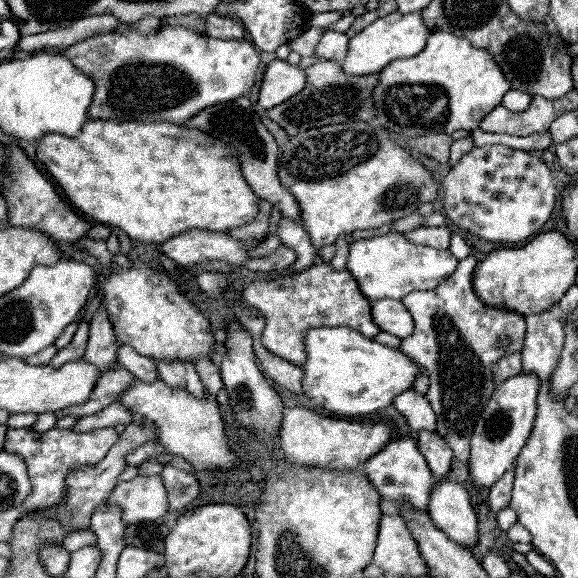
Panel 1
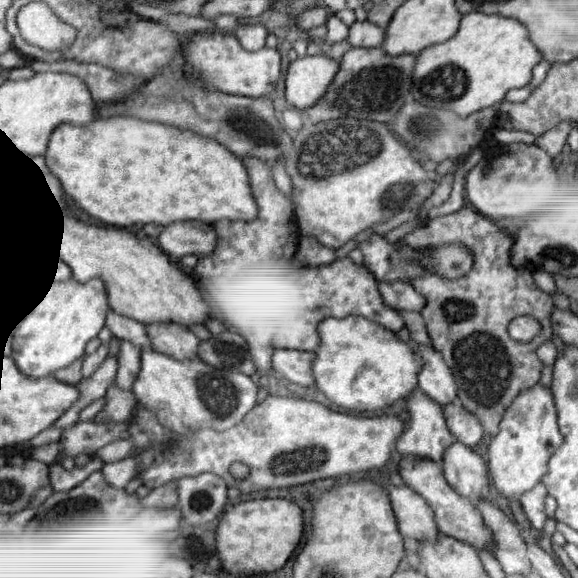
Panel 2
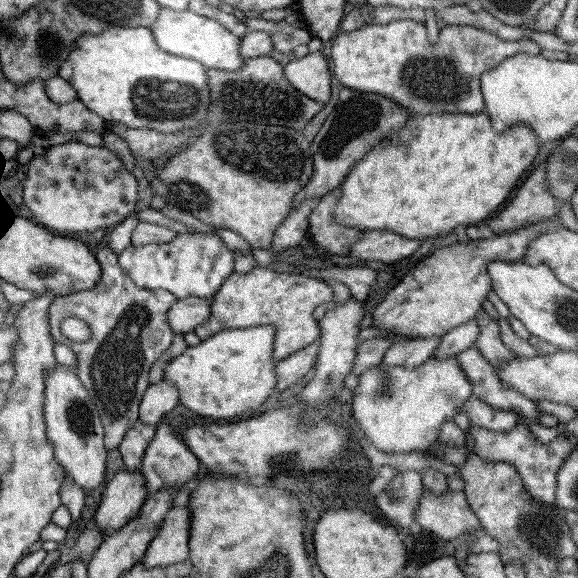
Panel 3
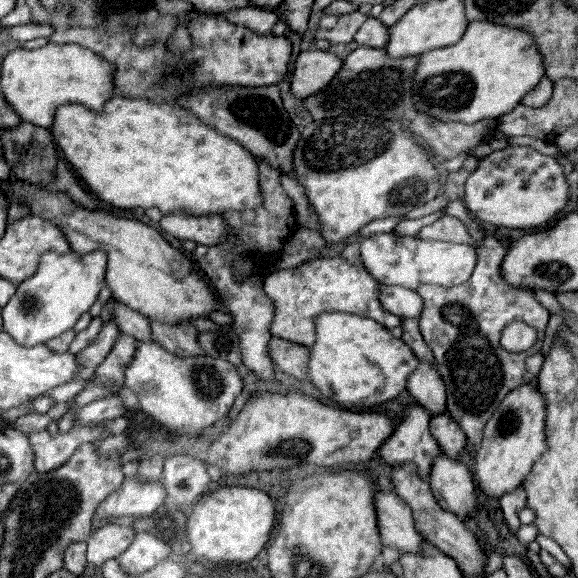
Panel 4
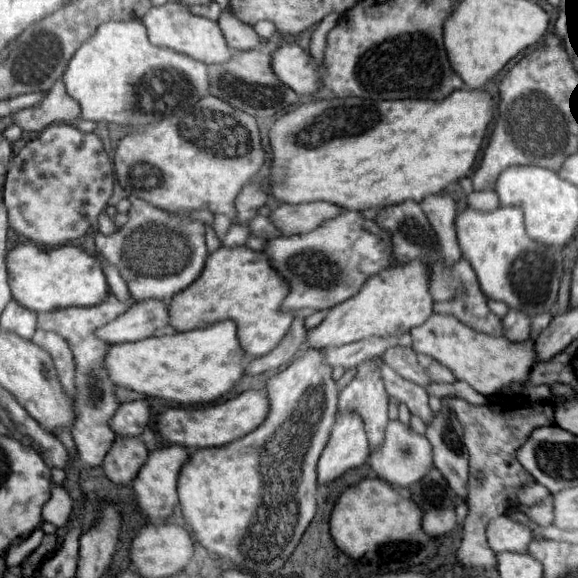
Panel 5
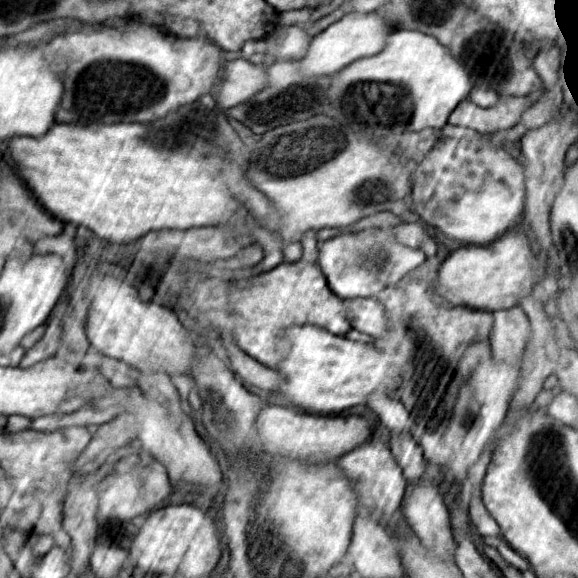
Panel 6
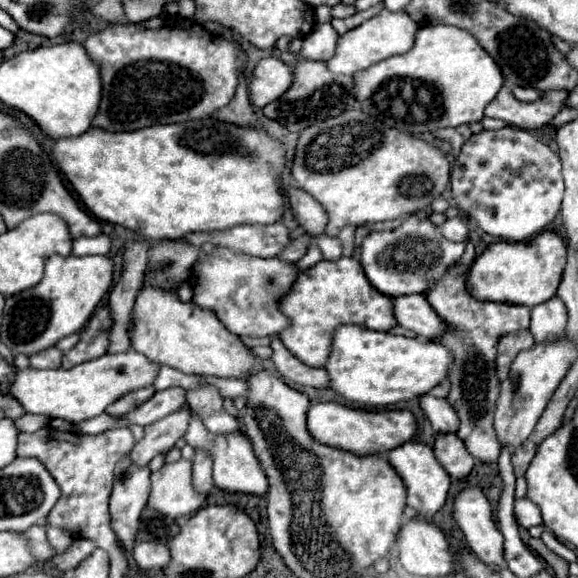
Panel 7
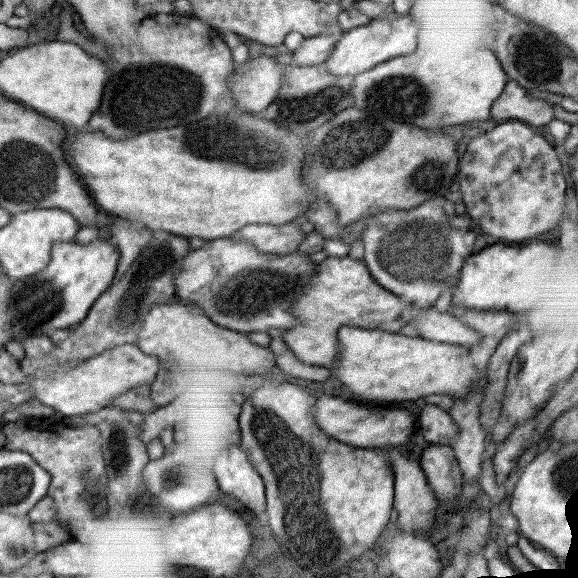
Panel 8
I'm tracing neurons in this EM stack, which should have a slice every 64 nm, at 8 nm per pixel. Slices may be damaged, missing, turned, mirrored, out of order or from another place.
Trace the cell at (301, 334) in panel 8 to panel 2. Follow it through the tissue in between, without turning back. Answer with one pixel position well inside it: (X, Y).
(305, 296)

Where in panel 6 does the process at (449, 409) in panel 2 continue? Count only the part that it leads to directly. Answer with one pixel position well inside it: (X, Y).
(408, 456)

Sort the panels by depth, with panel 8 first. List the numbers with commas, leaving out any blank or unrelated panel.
8, 5, 7, 6, 1, 3, 4, 2

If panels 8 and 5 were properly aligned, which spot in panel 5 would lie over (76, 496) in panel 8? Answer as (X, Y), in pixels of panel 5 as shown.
(496, 472)

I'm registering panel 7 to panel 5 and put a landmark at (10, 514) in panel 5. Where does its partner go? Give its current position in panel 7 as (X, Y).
(572, 512)

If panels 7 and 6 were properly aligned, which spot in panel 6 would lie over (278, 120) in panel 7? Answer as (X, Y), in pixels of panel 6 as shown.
(241, 122)

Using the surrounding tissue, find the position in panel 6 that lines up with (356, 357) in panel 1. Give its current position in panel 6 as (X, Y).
(326, 355)

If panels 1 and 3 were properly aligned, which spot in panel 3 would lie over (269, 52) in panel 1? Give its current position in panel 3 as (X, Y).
(326, 42)

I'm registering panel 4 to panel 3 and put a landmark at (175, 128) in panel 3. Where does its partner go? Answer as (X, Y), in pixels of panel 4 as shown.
(433, 121)

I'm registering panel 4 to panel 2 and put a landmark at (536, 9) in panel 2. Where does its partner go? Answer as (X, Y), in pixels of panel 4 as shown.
(551, 20)

